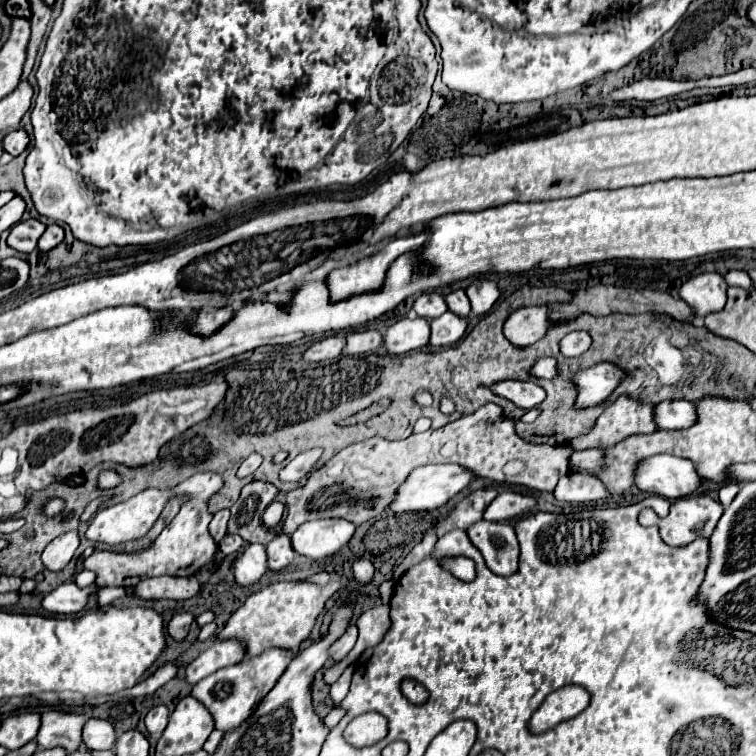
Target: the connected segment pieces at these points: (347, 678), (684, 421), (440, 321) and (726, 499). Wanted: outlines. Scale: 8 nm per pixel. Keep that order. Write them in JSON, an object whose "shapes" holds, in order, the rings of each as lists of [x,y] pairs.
{"shapes":[[[[347,667],[345,671],[343,671],[343,675],[331,685],[331,699],[333,699],[333,705],[337,707],[343,699],[345,699],[345,695],[347,695],[347,691],[349,691],[349,683],[351,683],[351,675],[353,675],[353,667]]],[[[683,399],[663,401],[655,407],[655,421],[659,429],[689,429],[697,423],[695,403]]],[[[451,311],[431,321],[431,347],[451,347],[467,331],[469,317],[459,317]]],[[[727,483],[727,485],[723,485],[721,491],[719,491],[719,501],[721,501],[721,505],[727,507],[727,505],[735,499],[737,493],[739,493],[739,483]]]]}

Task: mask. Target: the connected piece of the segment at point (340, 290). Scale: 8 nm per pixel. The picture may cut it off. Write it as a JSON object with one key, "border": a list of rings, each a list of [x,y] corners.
{"border":[[[415,227],[415,229],[417,229],[417,231],[411,233],[411,235],[399,235],[399,237],[395,237],[393,241],[387,243],[387,247],[385,247],[383,251],[375,253],[373,257],[365,257],[365,259],[361,259],[361,261],[351,263],[351,265],[343,265],[343,267],[333,269],[333,273],[329,273],[329,279],[325,279],[327,289],[329,289],[331,297],[333,297],[333,301],[345,301],[345,299],[349,299],[349,297],[353,297],[353,295],[371,293],[371,291],[381,289],[389,265],[391,265],[399,255],[403,255],[403,253],[409,253],[409,251],[419,253],[419,251],[423,249],[423,245],[427,243],[429,233],[423,231],[421,227]]]}

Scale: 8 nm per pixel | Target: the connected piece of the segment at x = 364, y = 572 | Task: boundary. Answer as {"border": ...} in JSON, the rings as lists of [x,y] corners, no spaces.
{"border":[[[355,559],[353,561],[353,573],[359,583],[369,583],[373,577],[373,563],[369,559]]]}

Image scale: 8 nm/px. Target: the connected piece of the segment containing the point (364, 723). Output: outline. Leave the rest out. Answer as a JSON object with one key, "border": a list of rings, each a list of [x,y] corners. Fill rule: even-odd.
{"border":[[[378,712],[354,718],[344,730],[345,740],[356,748],[369,747],[387,735],[387,719]]]}

